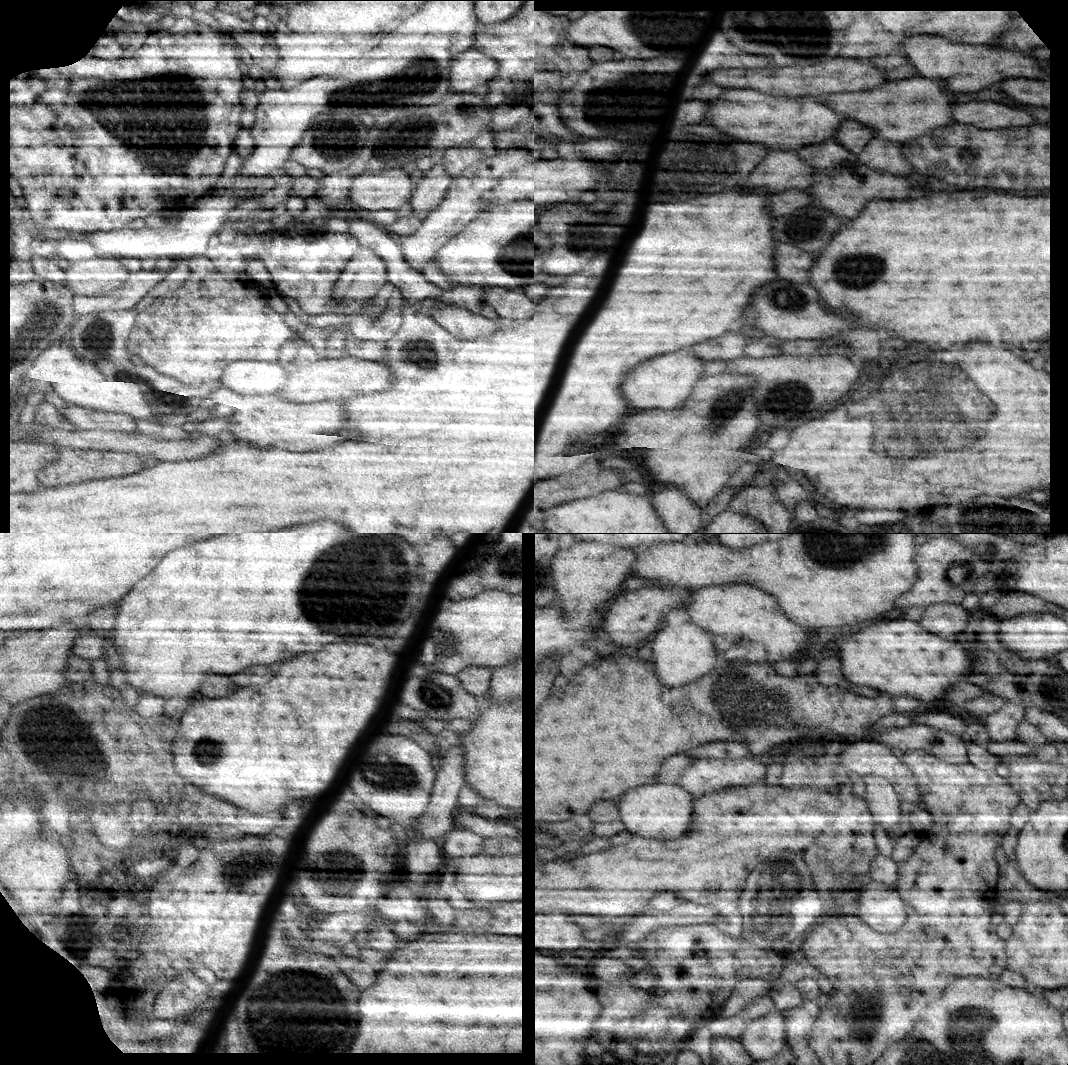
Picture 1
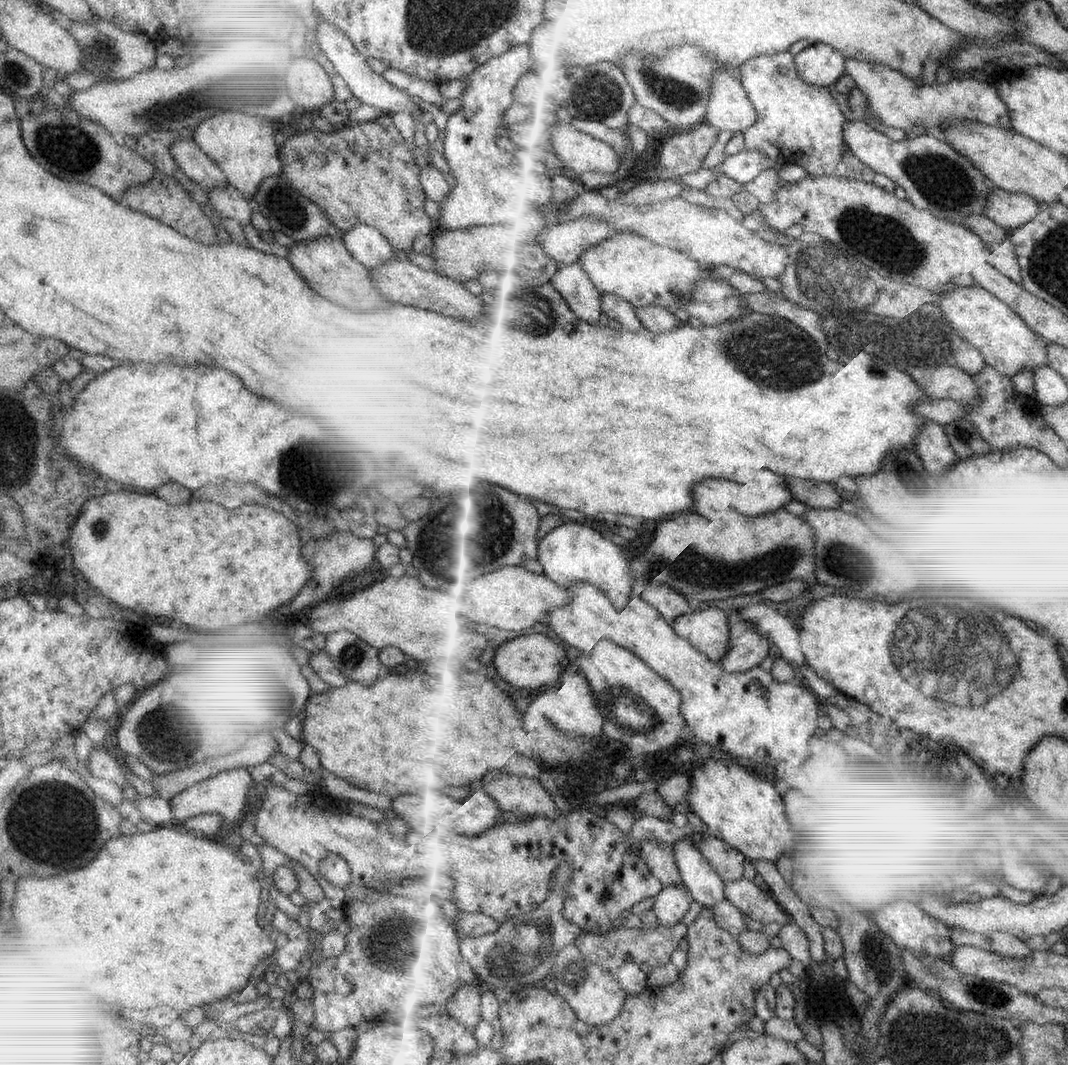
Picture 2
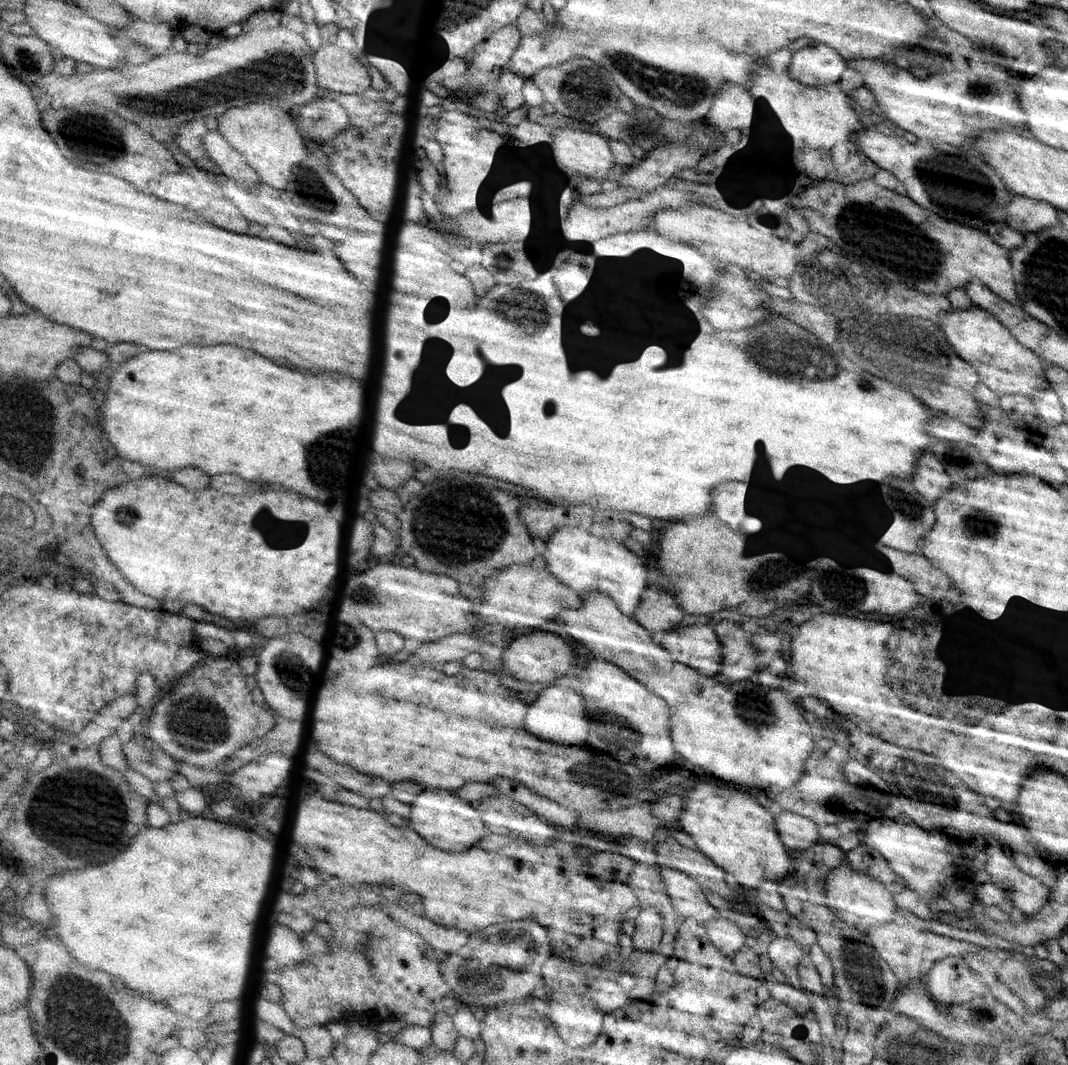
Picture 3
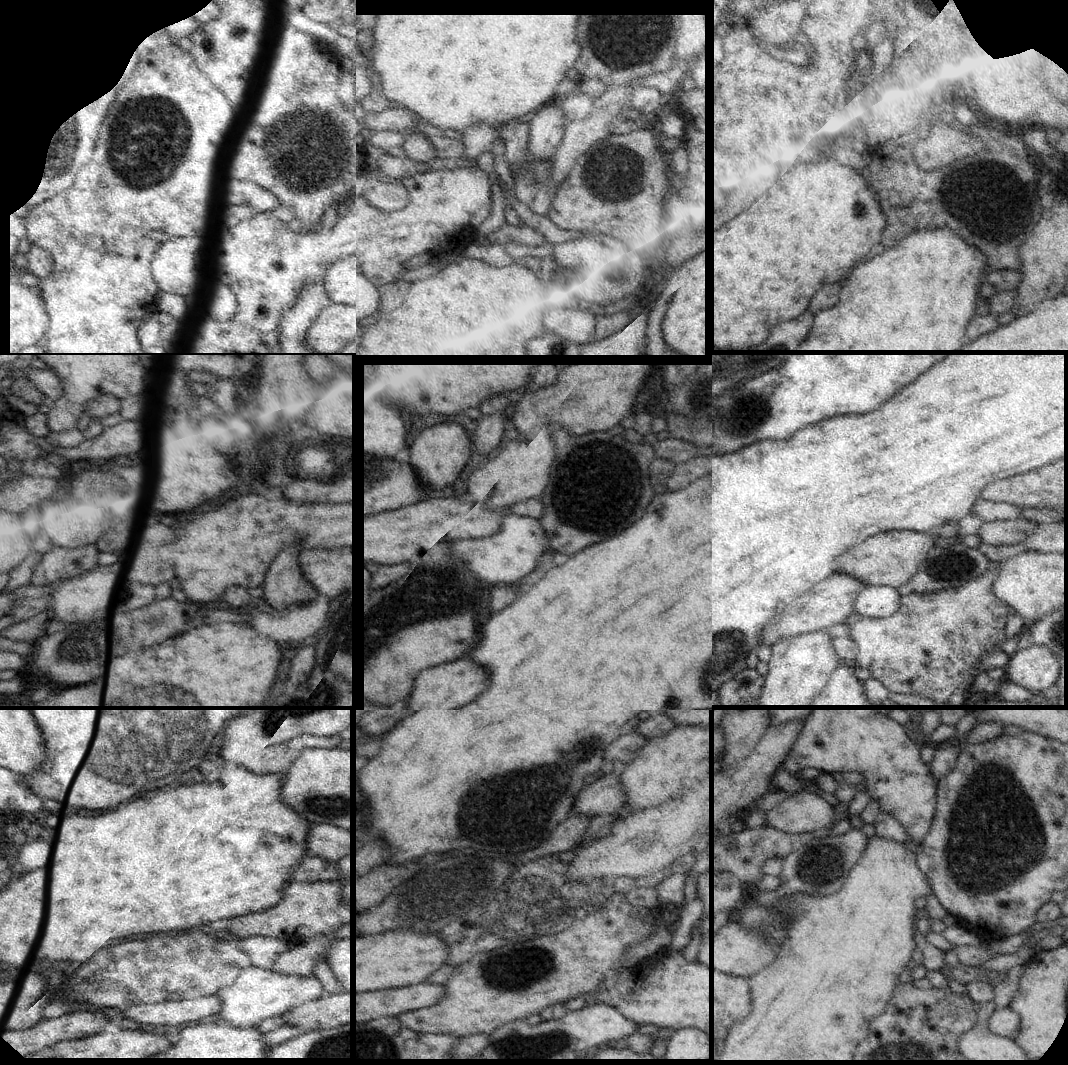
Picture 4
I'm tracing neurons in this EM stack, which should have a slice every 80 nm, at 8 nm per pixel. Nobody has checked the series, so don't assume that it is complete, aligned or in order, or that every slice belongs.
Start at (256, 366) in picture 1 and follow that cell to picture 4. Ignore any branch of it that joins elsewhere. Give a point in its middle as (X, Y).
(880, 601)

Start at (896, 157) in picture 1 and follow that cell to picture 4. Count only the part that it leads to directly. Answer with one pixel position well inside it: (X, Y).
(264, 951)

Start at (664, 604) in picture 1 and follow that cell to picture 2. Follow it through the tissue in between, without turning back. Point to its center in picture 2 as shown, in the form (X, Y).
(530, 662)

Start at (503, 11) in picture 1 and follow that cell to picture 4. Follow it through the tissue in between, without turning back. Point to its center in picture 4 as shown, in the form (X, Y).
(687, 1050)

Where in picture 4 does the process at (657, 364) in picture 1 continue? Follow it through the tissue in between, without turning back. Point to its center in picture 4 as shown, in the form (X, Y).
(437, 690)

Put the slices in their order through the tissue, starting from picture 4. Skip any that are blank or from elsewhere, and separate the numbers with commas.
4, 2, 3, 1

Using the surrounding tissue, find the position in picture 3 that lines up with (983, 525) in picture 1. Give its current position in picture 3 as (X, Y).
(912, 783)

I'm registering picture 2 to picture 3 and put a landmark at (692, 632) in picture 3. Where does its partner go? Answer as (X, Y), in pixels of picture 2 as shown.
(709, 618)

